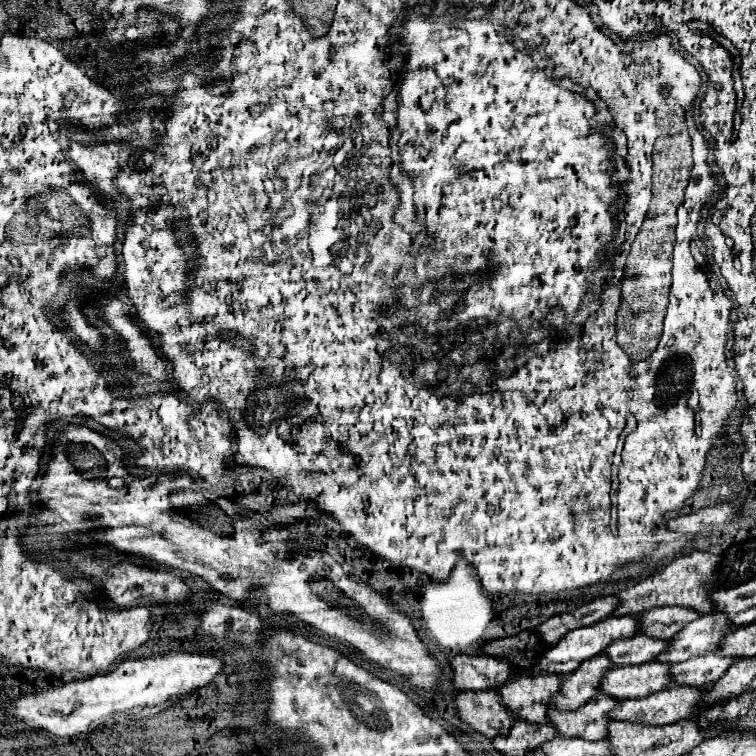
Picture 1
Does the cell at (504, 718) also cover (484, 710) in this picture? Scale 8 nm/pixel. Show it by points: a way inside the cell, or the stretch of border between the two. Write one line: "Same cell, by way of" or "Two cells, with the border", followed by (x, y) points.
Same cell, by way of (494, 714)

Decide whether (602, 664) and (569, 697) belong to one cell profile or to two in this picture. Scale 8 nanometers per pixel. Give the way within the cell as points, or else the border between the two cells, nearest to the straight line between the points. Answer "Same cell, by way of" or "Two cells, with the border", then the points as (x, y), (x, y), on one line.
Same cell, by way of (574, 686)

